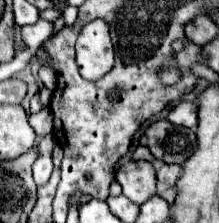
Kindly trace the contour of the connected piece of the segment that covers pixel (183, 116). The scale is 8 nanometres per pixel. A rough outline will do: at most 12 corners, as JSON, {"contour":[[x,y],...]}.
{"contour":[[180,101],[168,113],[174,125],[196,130],[197,104]]}

